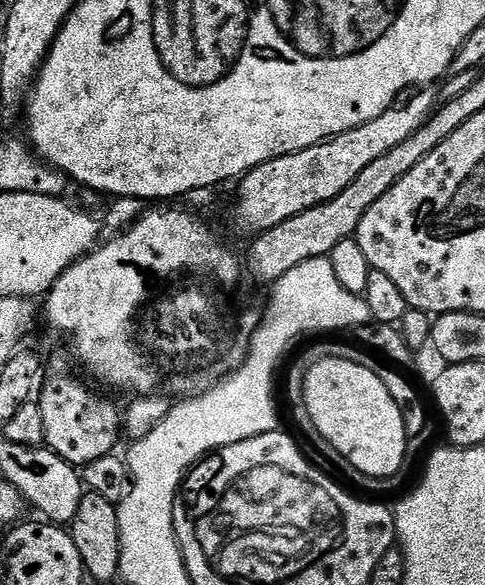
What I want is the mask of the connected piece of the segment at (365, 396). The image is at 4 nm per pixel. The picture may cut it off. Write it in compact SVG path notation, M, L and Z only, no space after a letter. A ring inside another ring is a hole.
M340 354L325 356L317 360L305 372L305 385L301 392L305 395L305 412L311 423L317 427L317 432L354 468L365 476L393 476L405 464L405 423L403 414L387 394L387 386L375 378L367 366L359 366L355 362L345 360Z

